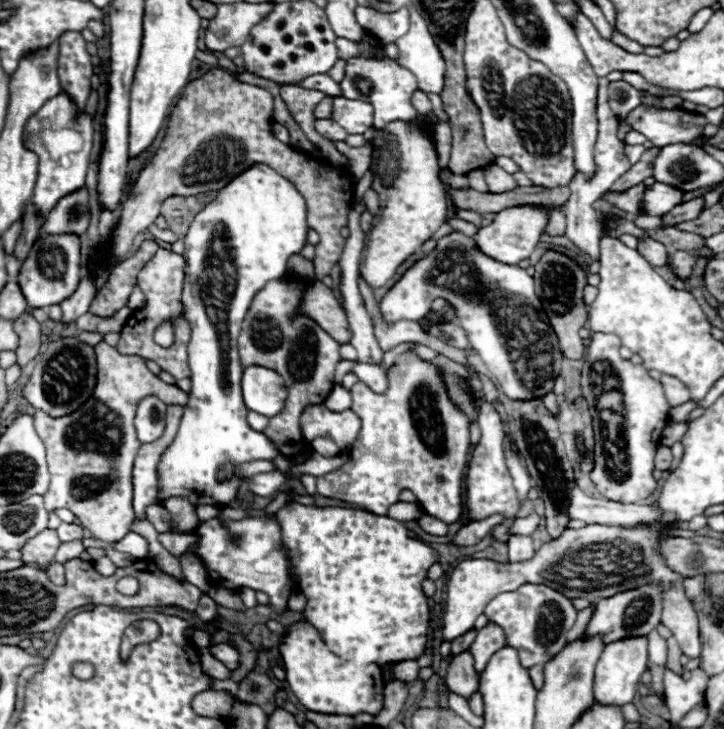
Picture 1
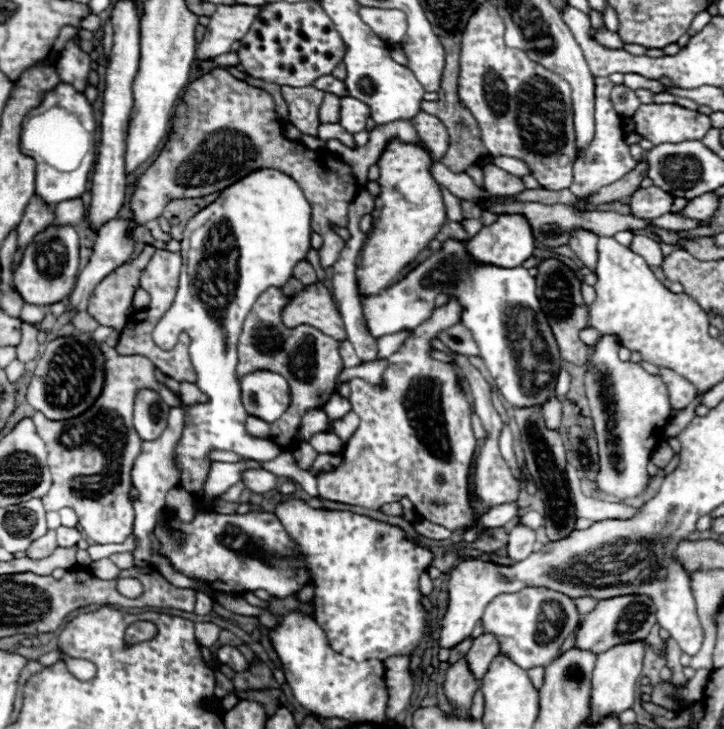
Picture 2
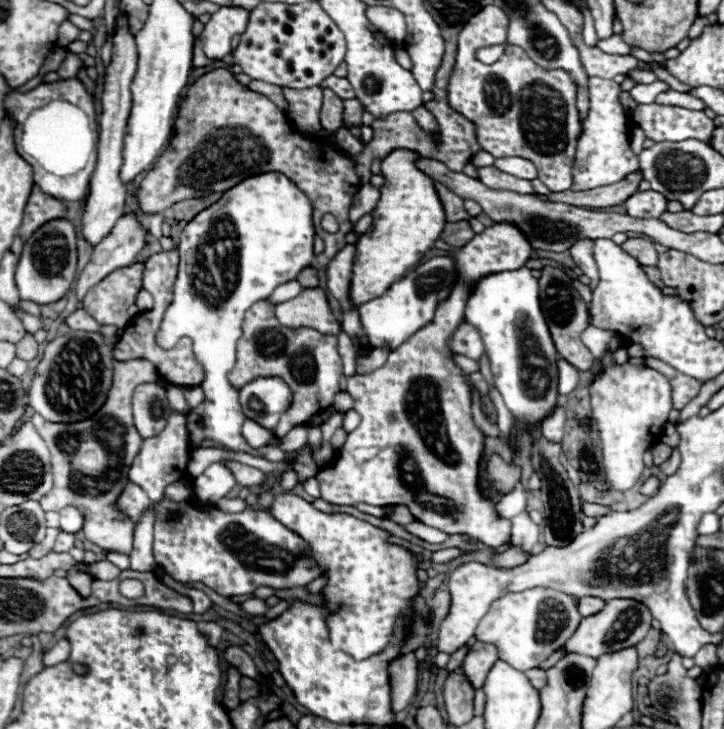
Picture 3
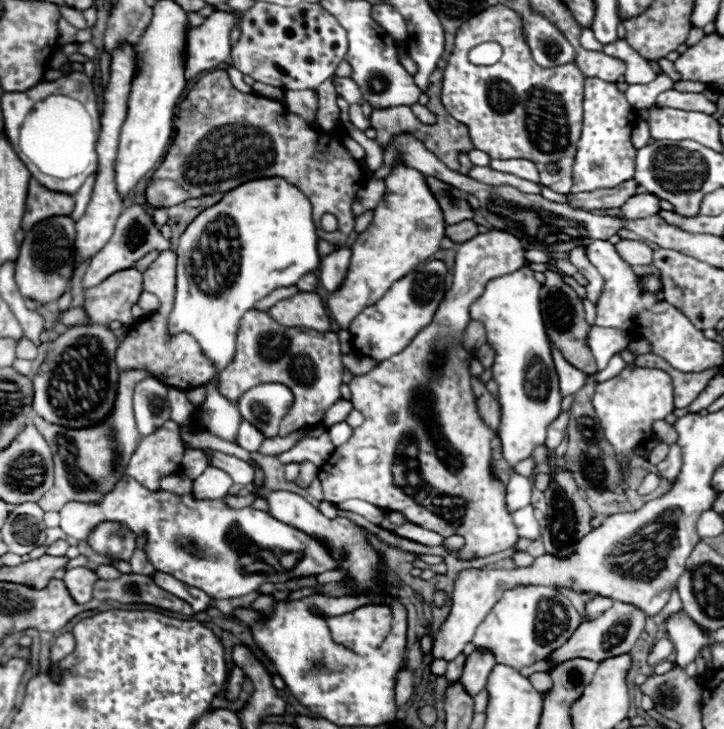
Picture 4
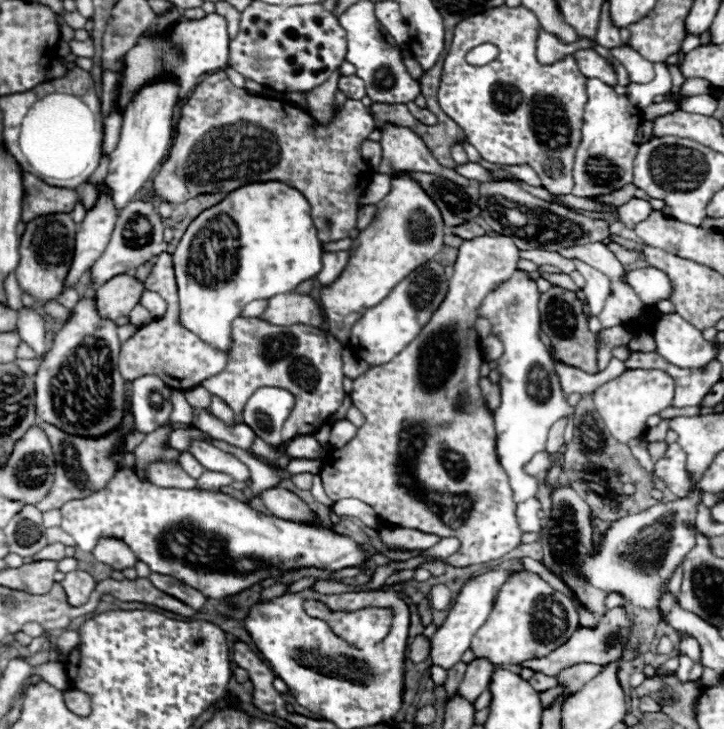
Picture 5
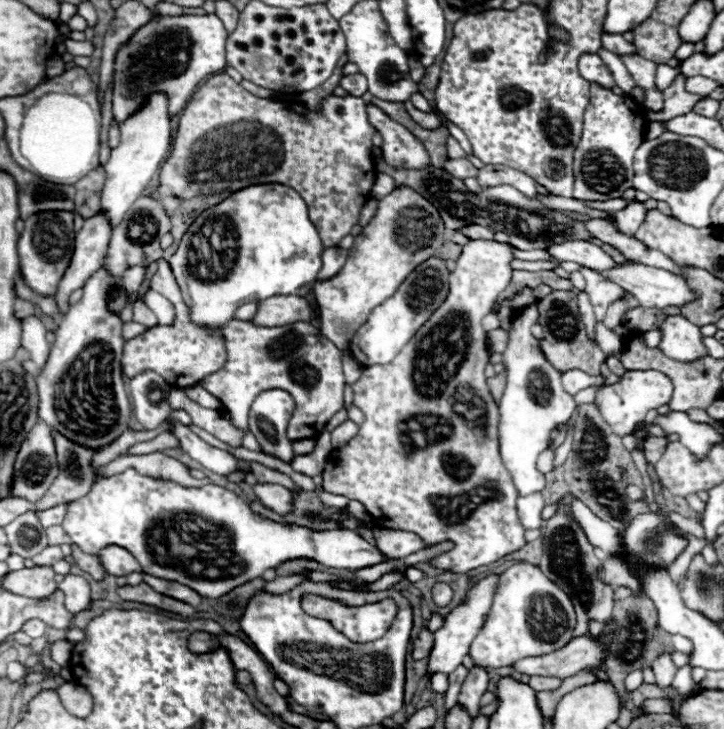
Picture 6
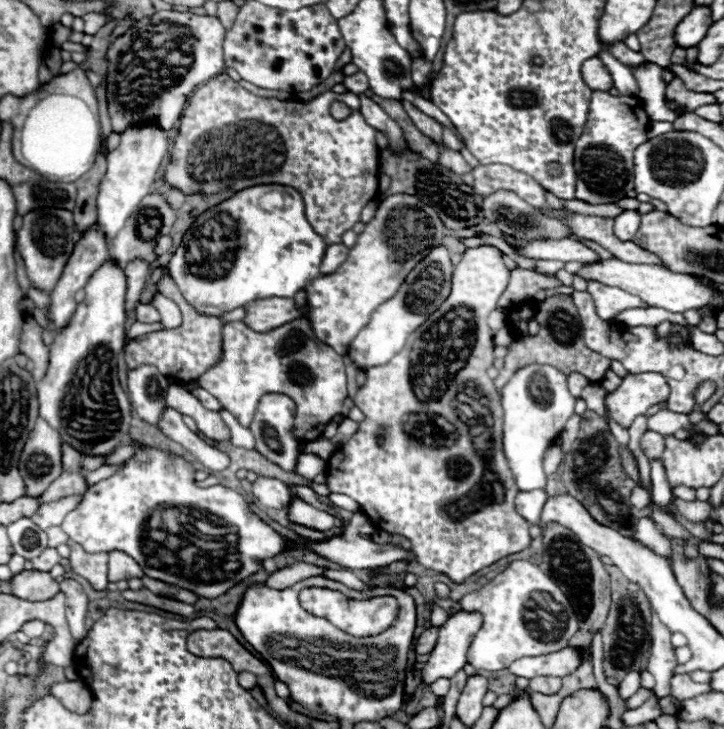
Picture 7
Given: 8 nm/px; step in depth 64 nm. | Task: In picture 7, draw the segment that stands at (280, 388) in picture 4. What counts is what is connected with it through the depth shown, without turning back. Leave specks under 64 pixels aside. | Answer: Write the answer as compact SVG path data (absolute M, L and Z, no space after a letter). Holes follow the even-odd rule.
M266 394L260 404L258 404L258 412L254 416L254 422L250 424L250 430L254 434L256 440L256 450L272 464L280 466L286 472L294 472L296 464L298 464L298 444L300 440L294 438L292 428L294 428L294 412L296 412L296 404L292 398L284 396L284 394Z

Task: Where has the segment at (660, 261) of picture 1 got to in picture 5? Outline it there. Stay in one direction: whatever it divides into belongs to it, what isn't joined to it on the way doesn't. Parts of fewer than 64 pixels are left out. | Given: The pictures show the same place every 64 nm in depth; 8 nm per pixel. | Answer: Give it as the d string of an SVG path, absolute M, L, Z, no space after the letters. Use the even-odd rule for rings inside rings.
M608 242L606 246L614 252L614 256L616 256L622 264L634 264L634 262L644 260L640 254L636 254L636 252L628 252L628 250L624 250L622 246L618 246L618 244L614 244L614 242Z

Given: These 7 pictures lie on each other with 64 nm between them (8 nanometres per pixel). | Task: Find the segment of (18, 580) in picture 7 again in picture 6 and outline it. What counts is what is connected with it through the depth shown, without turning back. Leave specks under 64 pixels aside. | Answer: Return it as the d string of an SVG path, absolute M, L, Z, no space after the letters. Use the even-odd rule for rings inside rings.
M22 568L18 572L10 572L4 576L4 588L8 592L28 596L28 598L46 598L50 596L58 584L54 580L52 568Z

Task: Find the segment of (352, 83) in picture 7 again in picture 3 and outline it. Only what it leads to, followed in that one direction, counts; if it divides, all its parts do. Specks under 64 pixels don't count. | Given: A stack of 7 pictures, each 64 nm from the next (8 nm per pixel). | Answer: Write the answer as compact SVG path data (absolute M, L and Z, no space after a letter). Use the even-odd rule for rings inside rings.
M330 76L326 78L320 86L326 86L326 88L332 88L342 100L354 100L356 98L356 92L352 88L352 84L346 80L346 78L338 78L338 76Z

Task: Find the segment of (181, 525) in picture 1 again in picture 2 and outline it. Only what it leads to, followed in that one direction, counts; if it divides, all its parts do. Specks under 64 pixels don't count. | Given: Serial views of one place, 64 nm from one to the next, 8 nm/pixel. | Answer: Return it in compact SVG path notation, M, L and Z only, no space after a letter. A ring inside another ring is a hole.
M176 486L168 490L166 494L166 504L176 512L176 516L184 522L190 522L194 518L194 496L188 494L182 486Z

